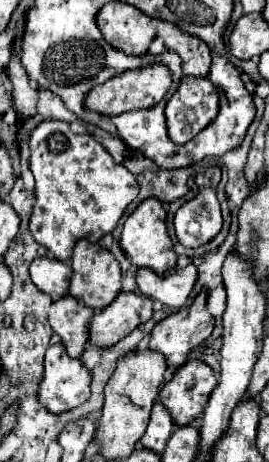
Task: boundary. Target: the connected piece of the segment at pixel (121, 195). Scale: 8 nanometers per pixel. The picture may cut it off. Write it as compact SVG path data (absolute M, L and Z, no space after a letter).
M65 121L39 123L29 137L29 147L30 169L35 175L35 205L29 221L31 235L37 239L39 245L47 247L55 259L69 261L73 247L79 239L85 237L91 243L97 243L103 235L111 233L117 227L125 207L137 197L139 185L123 165L117 165L113 161L113 157L103 149L101 143L97 143L87 133L81 133L81 135L73 133Z

